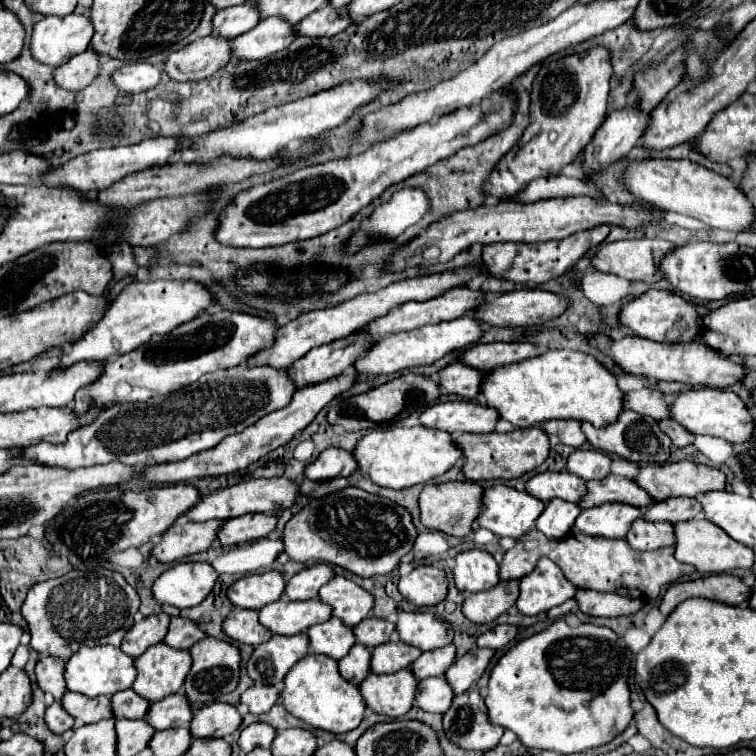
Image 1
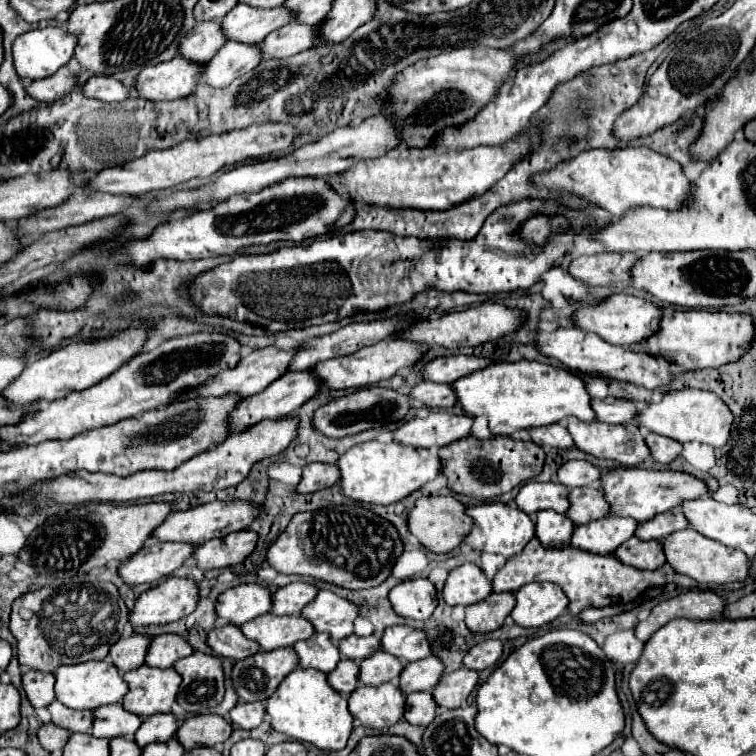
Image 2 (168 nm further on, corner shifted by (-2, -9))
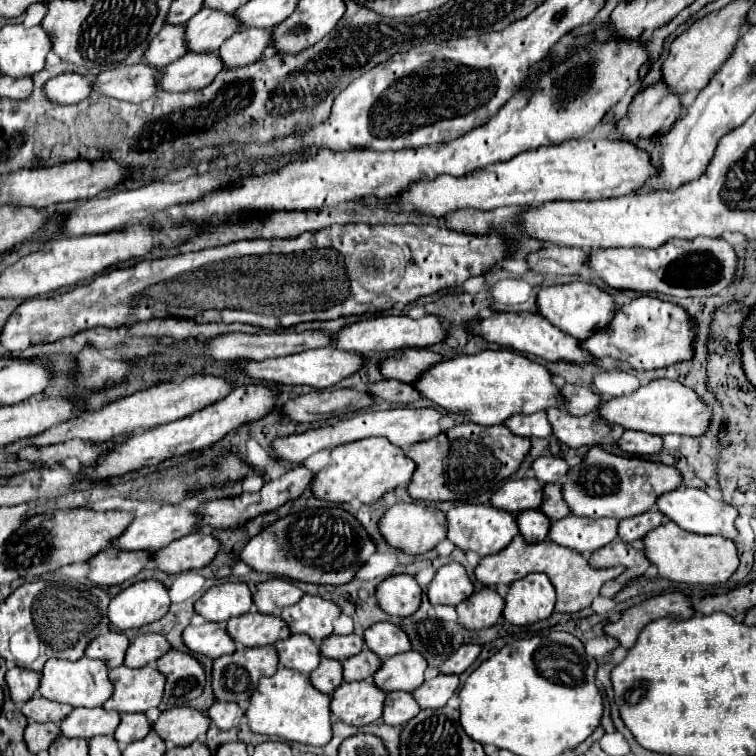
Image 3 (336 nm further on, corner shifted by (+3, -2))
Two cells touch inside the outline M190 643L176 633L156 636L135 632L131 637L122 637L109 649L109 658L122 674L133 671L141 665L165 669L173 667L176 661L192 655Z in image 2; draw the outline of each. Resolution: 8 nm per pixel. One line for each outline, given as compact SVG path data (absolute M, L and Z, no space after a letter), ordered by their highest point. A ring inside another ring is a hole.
M135 632L131 637L122 637L109 649L109 658L122 674L145 664L145 656L154 636Z
M163 633L154 636L145 656L145 664L165 669L173 667L177 660L192 653L194 650L190 648L190 643L184 637L176 633Z

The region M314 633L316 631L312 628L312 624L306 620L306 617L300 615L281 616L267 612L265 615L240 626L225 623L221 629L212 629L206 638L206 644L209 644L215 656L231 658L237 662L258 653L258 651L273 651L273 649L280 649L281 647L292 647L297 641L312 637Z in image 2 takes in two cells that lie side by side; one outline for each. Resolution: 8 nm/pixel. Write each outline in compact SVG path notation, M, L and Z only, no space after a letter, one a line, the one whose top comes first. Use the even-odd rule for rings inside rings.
M272 612L243 623L240 628L243 635L257 642L263 651L292 647L297 641L312 637L316 633L306 617L281 616Z
M228 623L221 629L209 631L206 644L209 644L215 656L231 658L236 662L262 651L257 642L243 635L240 626Z

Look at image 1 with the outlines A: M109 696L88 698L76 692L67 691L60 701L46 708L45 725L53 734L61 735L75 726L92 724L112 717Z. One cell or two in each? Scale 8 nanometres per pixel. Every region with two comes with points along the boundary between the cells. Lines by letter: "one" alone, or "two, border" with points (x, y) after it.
A: two, border (60, 701), (62, 707), (77, 725)

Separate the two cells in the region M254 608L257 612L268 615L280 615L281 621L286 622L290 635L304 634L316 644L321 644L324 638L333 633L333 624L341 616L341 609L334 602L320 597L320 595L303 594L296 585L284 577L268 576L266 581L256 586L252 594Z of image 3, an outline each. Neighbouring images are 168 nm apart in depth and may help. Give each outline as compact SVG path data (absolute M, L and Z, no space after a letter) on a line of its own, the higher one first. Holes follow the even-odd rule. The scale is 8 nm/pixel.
M268 576L266 581L256 586L252 599L257 612L278 616L283 608L296 604L302 596L302 590L289 579Z
M305 593L300 601L280 612L281 621L286 622L290 635L304 634L318 645L331 636L334 621L340 616L341 609L334 602Z

